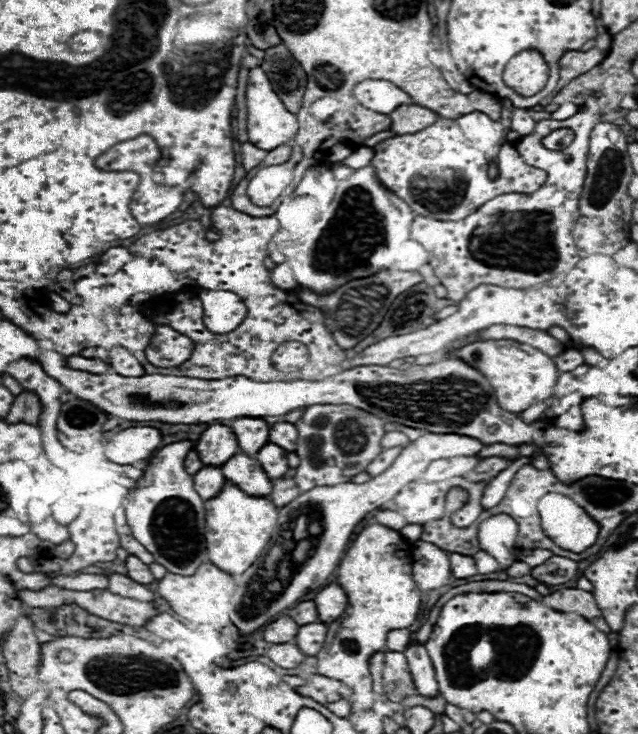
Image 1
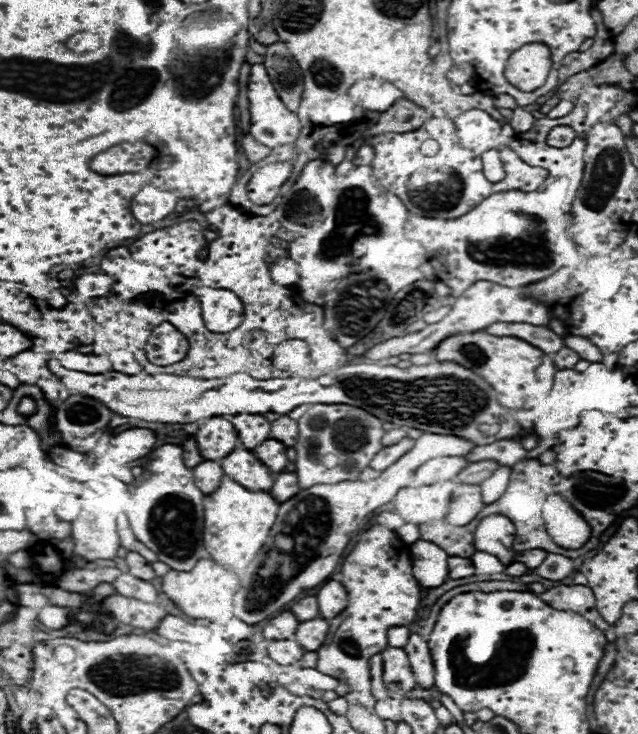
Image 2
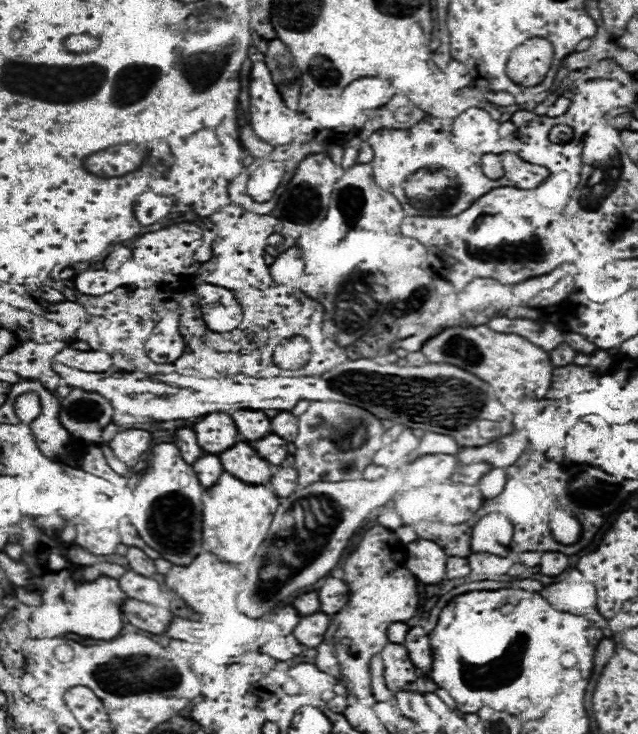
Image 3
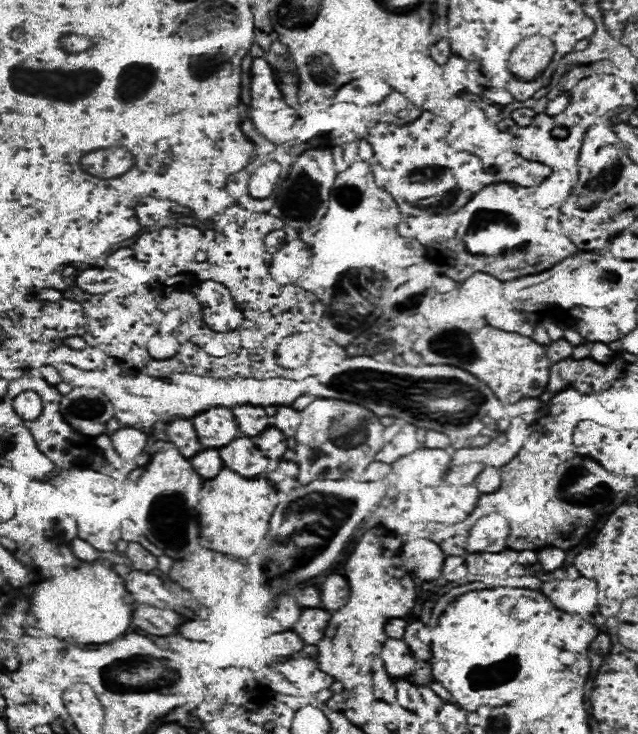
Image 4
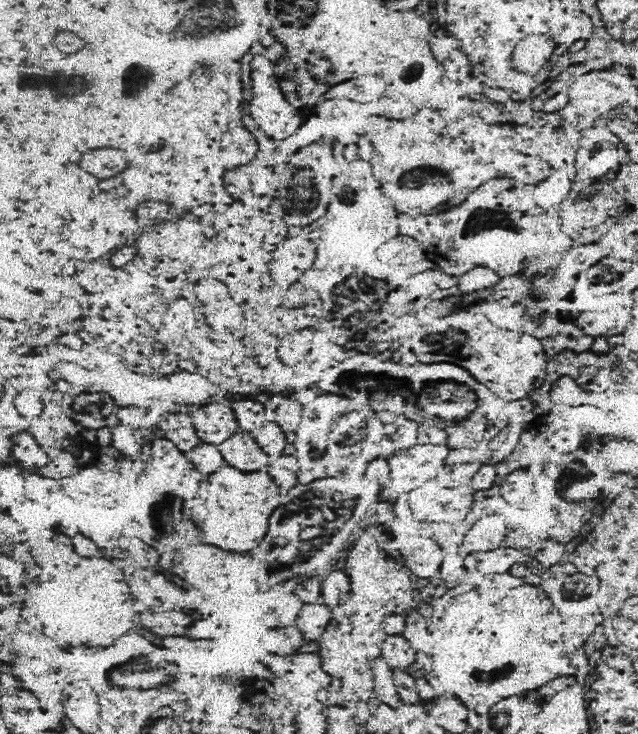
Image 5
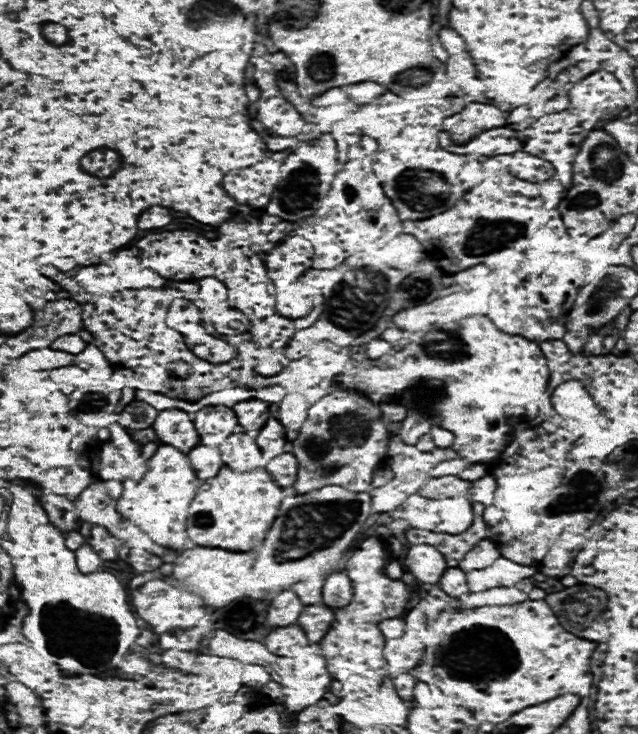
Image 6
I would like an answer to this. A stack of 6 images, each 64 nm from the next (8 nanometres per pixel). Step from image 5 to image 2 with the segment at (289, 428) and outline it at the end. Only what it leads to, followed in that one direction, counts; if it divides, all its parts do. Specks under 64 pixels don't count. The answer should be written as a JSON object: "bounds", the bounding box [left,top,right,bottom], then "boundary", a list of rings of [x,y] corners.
{"bounds":[272,414,298,446],"boundary":[[[282,414],[278,420],[272,422],[272,438],[280,440],[286,446],[294,446],[296,444],[296,436],[298,436],[298,426],[296,420],[288,418],[288,414]]]}

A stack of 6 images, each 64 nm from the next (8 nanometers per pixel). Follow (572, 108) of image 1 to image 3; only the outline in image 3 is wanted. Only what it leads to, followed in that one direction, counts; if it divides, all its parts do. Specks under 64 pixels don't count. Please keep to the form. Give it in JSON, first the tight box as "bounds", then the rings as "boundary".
{"bounds":[548,96,570,116],"boundary":[[[560,96],[550,108],[548,108],[548,116],[562,116],[566,110],[568,110],[568,106],[570,106],[570,100],[568,98],[564,98],[564,96]]]}

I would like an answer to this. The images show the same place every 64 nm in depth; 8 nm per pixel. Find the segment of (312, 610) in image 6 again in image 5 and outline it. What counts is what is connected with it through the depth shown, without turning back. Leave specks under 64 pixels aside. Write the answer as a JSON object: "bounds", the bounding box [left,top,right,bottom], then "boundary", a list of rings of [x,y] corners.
{"bounds":[296,604,330,644],"boundary":[[[304,604],[302,612],[296,618],[296,628],[302,632],[302,636],[308,638],[308,644],[316,644],[318,638],[324,634],[326,626],[330,624],[330,612],[322,606]]]}

